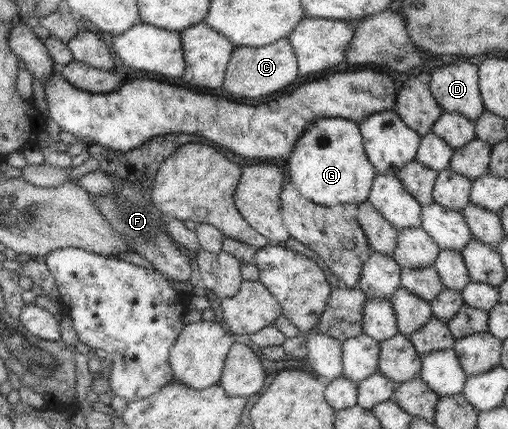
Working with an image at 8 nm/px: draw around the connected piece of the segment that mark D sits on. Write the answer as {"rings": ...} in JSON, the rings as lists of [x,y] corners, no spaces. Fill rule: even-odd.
{"rings":[[[462,62],[434,70],[430,91],[443,112],[460,113],[472,122],[484,114],[478,69],[479,65],[473,62]]]}

